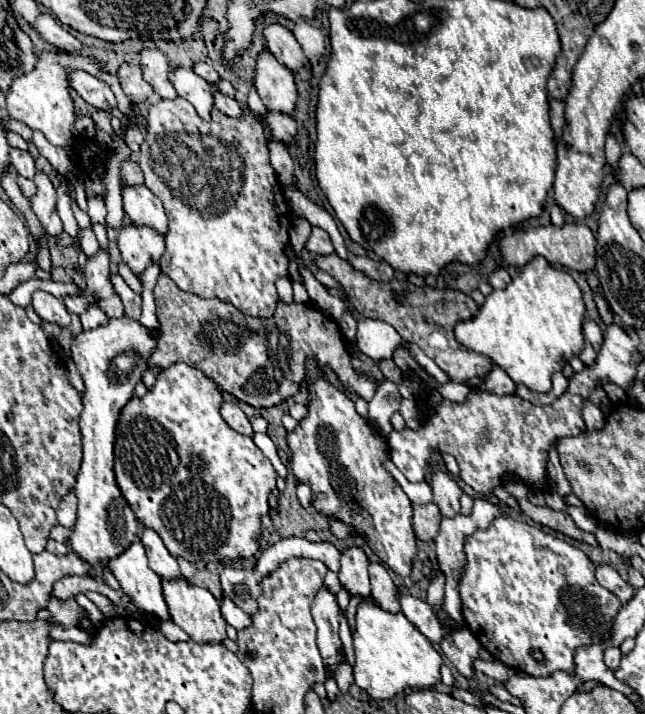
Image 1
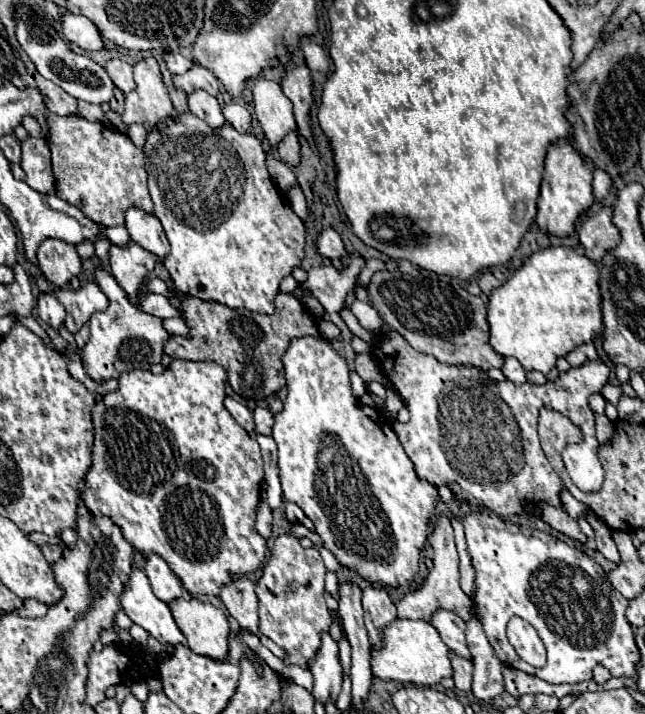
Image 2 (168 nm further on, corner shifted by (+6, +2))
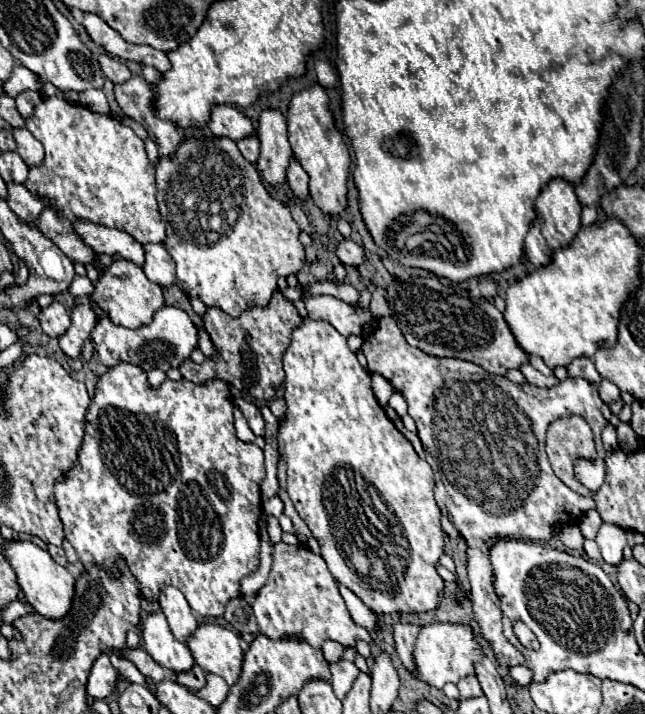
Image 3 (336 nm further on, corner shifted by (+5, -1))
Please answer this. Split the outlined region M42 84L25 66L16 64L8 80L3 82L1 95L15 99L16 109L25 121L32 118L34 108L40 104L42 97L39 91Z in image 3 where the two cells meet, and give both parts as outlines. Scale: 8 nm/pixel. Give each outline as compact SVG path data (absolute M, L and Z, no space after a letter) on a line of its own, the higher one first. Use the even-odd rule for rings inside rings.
M16 64L12 69L12 73L8 80L3 82L1 95L10 96L12 99L16 99L21 92L25 90L33 90L39 92L42 88L42 84L37 80L37 75L33 74L25 66Z
M25 90L19 96L16 96L15 105L18 113L25 121L32 118L34 108L40 104L42 97L39 92L33 90Z

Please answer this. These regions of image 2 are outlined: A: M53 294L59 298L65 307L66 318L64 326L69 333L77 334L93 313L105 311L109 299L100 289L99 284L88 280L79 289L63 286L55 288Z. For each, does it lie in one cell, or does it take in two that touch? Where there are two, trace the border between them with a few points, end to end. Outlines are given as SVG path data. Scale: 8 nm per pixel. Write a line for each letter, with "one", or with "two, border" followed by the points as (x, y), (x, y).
A: one

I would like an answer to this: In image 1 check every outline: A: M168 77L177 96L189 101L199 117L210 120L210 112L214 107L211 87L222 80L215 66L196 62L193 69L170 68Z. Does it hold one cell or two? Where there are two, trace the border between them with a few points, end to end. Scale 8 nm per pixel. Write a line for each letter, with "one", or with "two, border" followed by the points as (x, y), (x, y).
A: two, border (192, 69), (202, 78), (212, 85)

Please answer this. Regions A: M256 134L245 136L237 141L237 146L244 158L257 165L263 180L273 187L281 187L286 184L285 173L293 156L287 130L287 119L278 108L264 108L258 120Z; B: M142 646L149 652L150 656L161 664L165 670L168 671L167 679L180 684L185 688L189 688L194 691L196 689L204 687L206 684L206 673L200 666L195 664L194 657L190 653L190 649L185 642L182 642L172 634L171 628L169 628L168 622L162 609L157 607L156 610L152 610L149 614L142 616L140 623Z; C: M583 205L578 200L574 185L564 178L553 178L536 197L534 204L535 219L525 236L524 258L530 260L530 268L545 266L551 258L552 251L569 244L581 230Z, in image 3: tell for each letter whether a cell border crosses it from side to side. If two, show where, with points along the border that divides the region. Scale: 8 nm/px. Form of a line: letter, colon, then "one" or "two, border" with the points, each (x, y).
A: two, border (256, 134), (260, 145), (256, 160), (257, 164)
B: two, border (194, 662), (187, 669), (168, 672)
C: one

